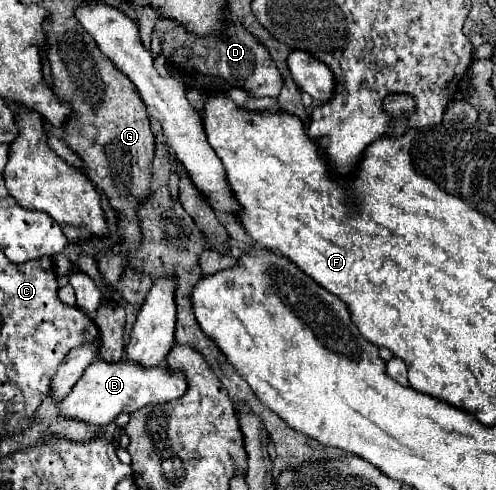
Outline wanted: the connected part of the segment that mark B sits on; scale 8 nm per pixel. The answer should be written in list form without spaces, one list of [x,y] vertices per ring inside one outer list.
[[[95,360],[85,368],[81,380],[73,386],[69,396],[59,404],[61,416],[85,422],[89,426],[107,426],[115,422],[121,412],[135,412],[149,404],[163,404],[179,398],[187,390],[187,382],[183,376],[165,372],[165,366],[143,368],[133,362],[117,362],[107,364],[103,360]]]

